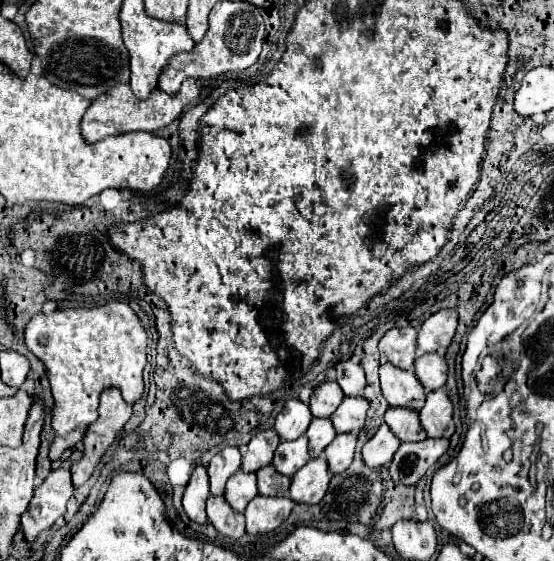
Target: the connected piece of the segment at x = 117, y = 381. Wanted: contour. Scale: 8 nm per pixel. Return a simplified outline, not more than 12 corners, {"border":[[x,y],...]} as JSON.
{"border":[[130,305],[38,313],[52,427],[98,419],[98,397],[144,393],[148,335]]}

